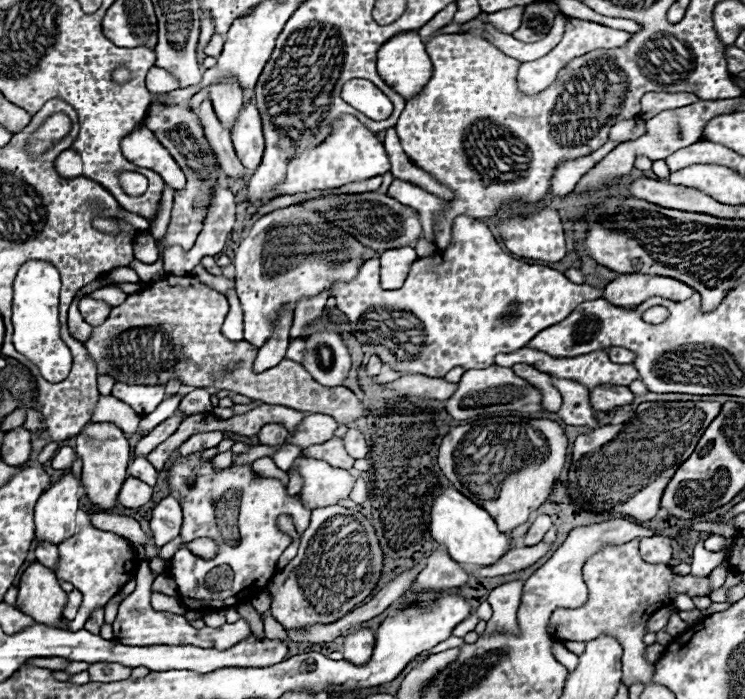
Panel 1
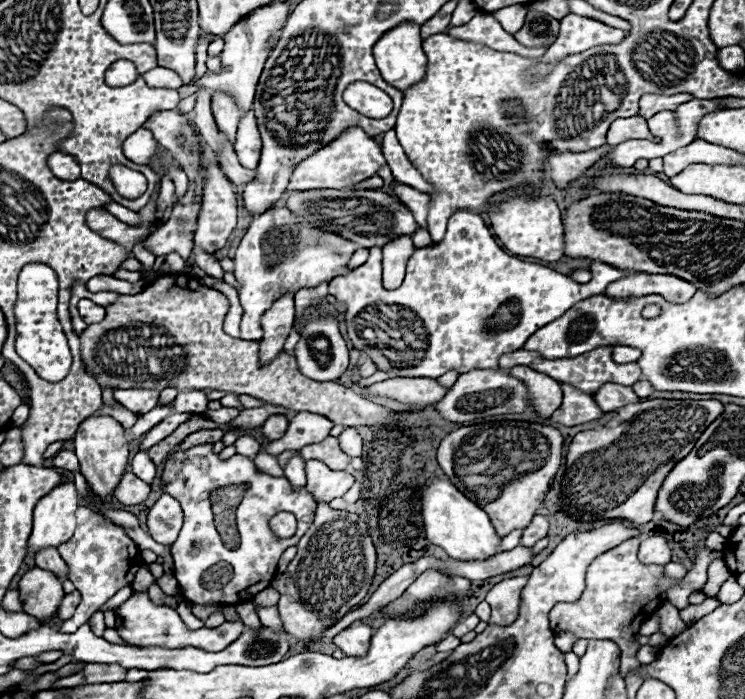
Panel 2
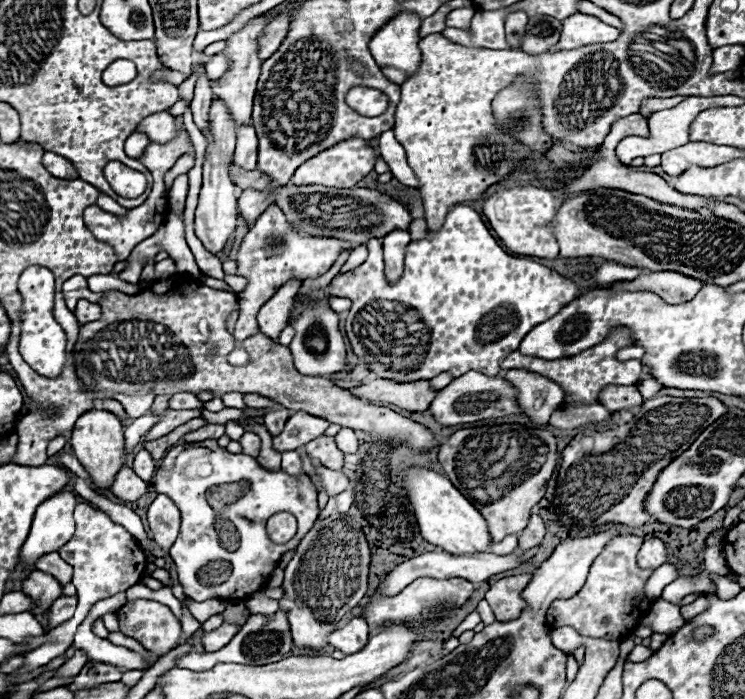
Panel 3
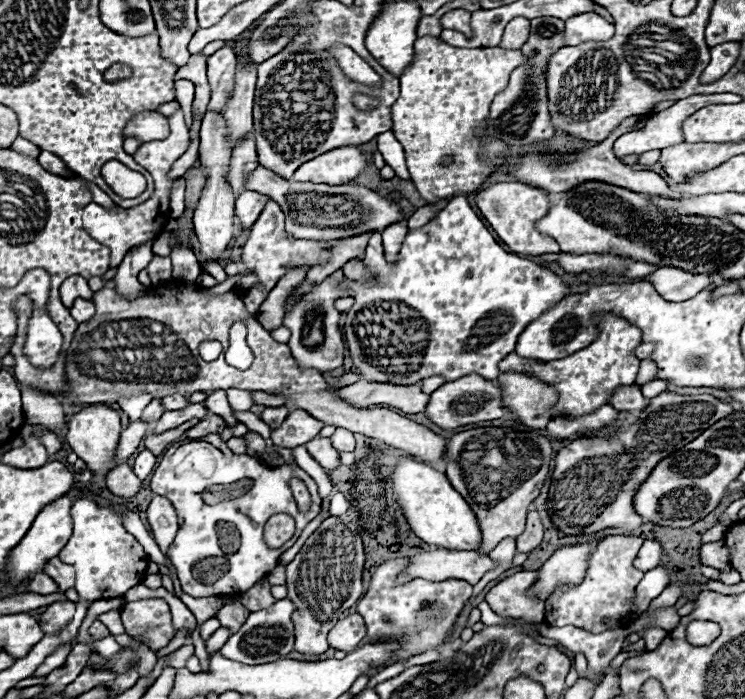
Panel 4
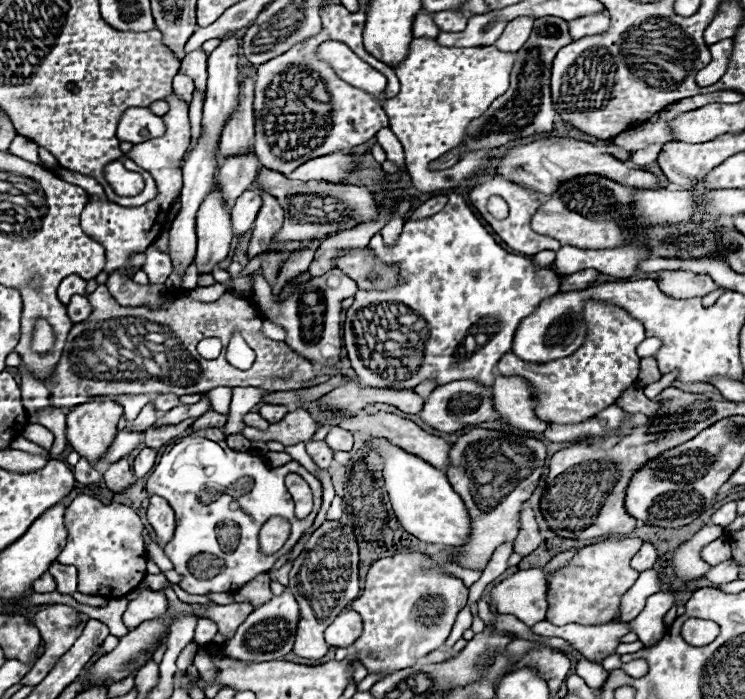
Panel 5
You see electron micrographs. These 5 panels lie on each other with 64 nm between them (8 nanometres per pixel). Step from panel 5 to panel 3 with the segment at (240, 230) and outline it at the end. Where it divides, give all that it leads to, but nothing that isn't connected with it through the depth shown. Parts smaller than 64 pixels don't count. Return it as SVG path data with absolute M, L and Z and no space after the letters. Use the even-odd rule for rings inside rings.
M244 190L244 194L238 198L238 208L240 208L240 216L246 220L248 226L252 226L256 222L256 218L270 206L274 204L274 194L270 190Z

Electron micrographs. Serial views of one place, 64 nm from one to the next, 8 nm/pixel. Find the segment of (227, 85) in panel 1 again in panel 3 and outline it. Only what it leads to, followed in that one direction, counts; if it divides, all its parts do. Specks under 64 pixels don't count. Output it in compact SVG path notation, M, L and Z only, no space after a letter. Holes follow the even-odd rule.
M216 100L210 106L208 114L208 126L210 132L206 134L206 154L204 154L204 164L202 164L202 190L198 198L198 208L196 208L196 236L202 240L204 248L212 254L218 254L228 238L232 236L236 228L236 186L230 180L230 160L234 154L234 144L236 144L236 126L232 122L232 116L228 114L228 108L224 108L222 100Z

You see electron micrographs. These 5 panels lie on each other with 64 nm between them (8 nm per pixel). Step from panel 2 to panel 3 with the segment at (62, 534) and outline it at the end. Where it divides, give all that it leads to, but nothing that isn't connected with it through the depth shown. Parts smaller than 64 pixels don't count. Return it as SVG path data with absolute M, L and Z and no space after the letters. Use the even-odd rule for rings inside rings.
M64 488L50 500L44 500L34 516L32 528L20 550L20 562L34 566L44 552L58 552L74 532L72 512L78 500L72 488Z

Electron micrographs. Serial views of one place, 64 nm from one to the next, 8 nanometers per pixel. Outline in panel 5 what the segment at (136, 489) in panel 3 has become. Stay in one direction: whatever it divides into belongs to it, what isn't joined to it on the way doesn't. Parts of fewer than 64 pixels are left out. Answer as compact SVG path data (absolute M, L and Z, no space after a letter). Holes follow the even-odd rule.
M126 458L110 464L110 468L104 472L104 480L106 480L106 486L108 486L112 492L122 492L122 490L126 490L130 484L136 482L134 474L130 472L130 464L126 462Z

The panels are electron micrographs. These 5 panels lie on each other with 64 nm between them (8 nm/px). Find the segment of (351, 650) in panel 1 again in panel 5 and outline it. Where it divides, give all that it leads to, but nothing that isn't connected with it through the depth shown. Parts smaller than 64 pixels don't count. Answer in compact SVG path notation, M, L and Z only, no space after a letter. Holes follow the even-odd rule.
M342 610L340 616L326 628L324 638L330 646L336 648L348 648L354 644L354 640L362 632L362 620L354 610Z

